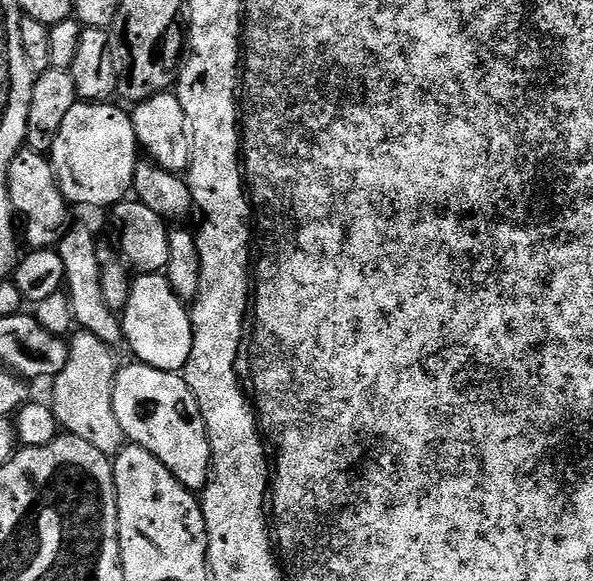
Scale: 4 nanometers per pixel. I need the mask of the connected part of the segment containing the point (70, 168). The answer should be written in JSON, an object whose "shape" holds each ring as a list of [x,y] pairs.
{"shape":[[[78,100],[75,108],[67,112],[67,117],[63,120],[63,128],[59,128],[59,136],[55,136],[55,144],[51,151],[53,171],[65,201],[74,207],[109,206],[113,208],[118,202],[126,201],[127,195],[132,191],[135,168],[139,161],[137,137],[130,111],[120,110],[119,107],[112,106],[113,104],[109,100],[103,102]]]}

